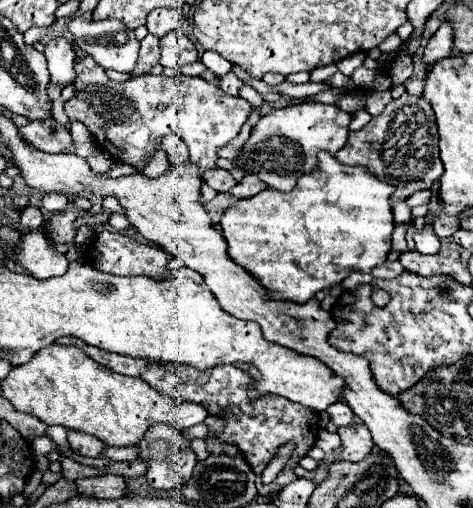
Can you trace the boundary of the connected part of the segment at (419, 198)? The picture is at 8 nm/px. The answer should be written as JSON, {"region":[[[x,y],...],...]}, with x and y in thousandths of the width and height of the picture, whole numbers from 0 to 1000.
{"region":[[[888,374],[875,380],[871,386],[860,390],[856,398],[869,409],[879,406],[901,404],[911,390],[911,376],[909,374]]]}

